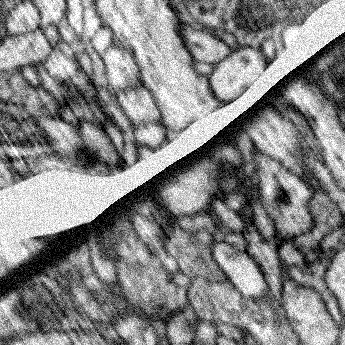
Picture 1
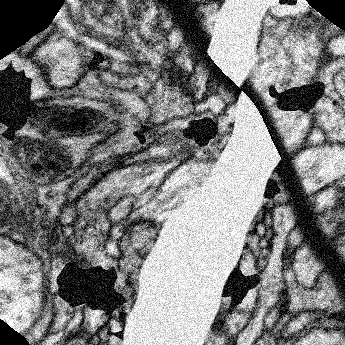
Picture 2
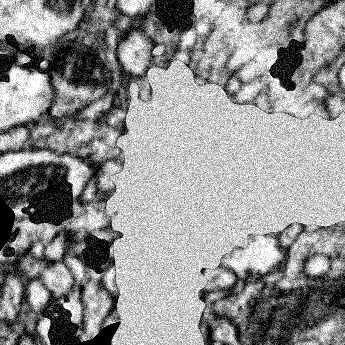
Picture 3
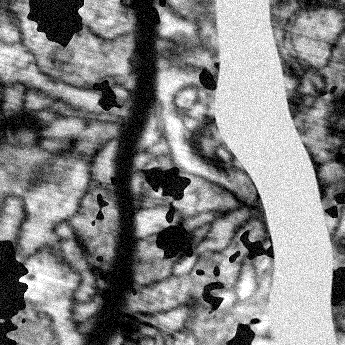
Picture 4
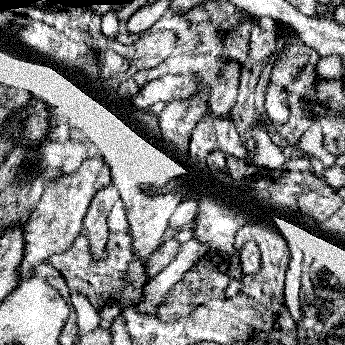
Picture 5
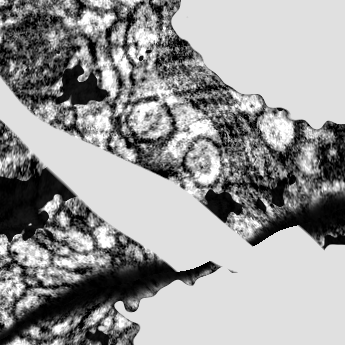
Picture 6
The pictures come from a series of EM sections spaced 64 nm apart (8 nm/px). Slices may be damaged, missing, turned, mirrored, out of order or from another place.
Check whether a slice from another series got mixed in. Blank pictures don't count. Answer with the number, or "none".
6

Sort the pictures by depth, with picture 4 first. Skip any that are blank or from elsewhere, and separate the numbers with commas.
4, 5, 2, 1, 3

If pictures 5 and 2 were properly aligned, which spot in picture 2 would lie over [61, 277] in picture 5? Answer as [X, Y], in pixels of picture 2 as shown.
[320, 317]

